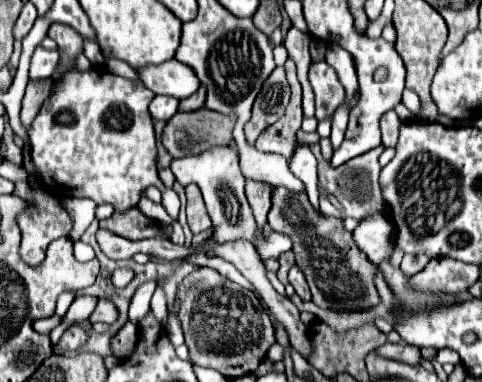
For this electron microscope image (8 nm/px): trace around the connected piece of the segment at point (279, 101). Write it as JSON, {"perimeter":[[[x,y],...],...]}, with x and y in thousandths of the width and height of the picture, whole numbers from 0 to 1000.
{"perimeter":[[[573,175],[556,202],[556,212],[548,212],[544,238],[535,243],[523,280],[523,312],[506,332],[515,380],[527,380],[539,348],[589,301],[598,270],[602,270],[602,223],[593,212],[589,175]]]}

